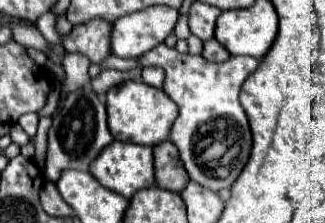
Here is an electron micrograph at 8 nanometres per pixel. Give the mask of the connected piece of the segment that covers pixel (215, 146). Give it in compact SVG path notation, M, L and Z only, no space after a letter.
M160 44L156 50L144 54L144 66L160 66L166 72L164 92L180 108L170 130L170 140L176 144L190 180L212 192L230 188L252 150L248 118L238 102L238 94L244 80L258 68L258 60L248 56L230 56L230 60L214 64L202 56L180 54L176 48Z

